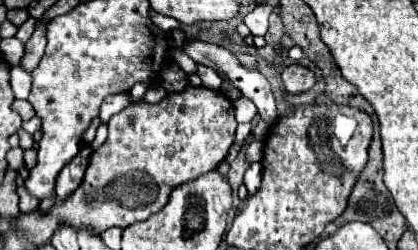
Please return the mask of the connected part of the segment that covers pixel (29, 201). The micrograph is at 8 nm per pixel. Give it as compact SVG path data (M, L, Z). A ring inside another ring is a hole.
M24 185L18 187L18 195L20 195L20 211L32 211L32 209L36 209L40 205L40 199L30 195Z

